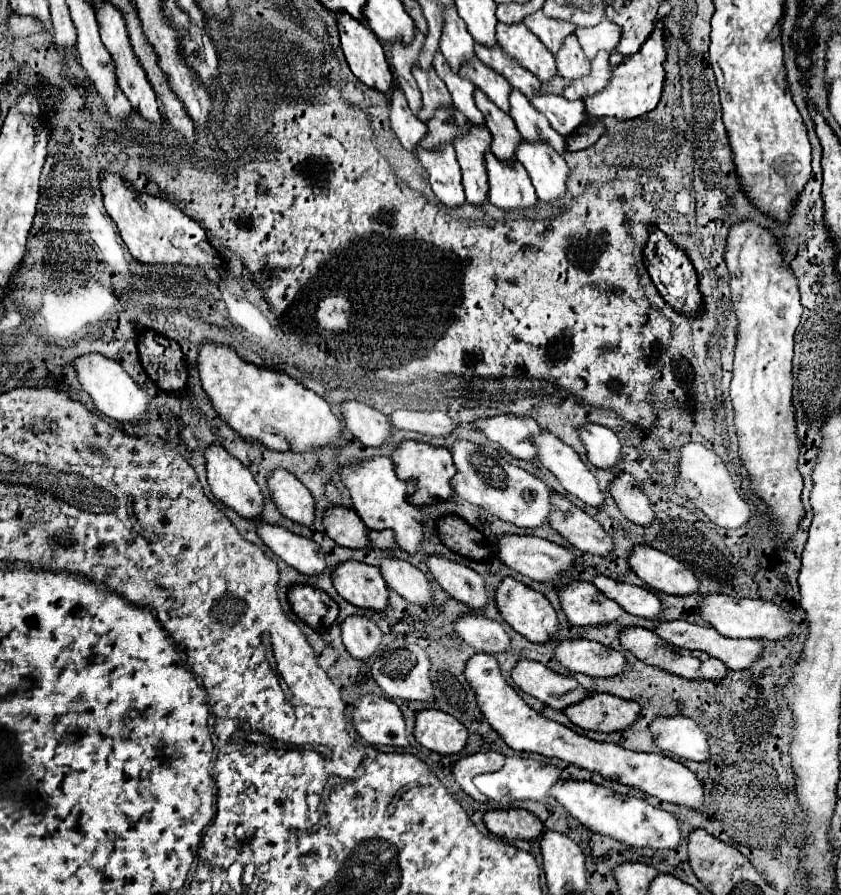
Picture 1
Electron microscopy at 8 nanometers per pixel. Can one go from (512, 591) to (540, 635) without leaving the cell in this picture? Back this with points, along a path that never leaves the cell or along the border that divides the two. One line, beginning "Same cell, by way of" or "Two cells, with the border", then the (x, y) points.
Same cell, by way of (531, 611)

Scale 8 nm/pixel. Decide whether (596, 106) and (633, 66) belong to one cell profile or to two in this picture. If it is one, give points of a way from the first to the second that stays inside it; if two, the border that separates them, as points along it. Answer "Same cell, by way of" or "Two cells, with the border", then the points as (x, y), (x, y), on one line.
Same cell, by way of (614, 89)

